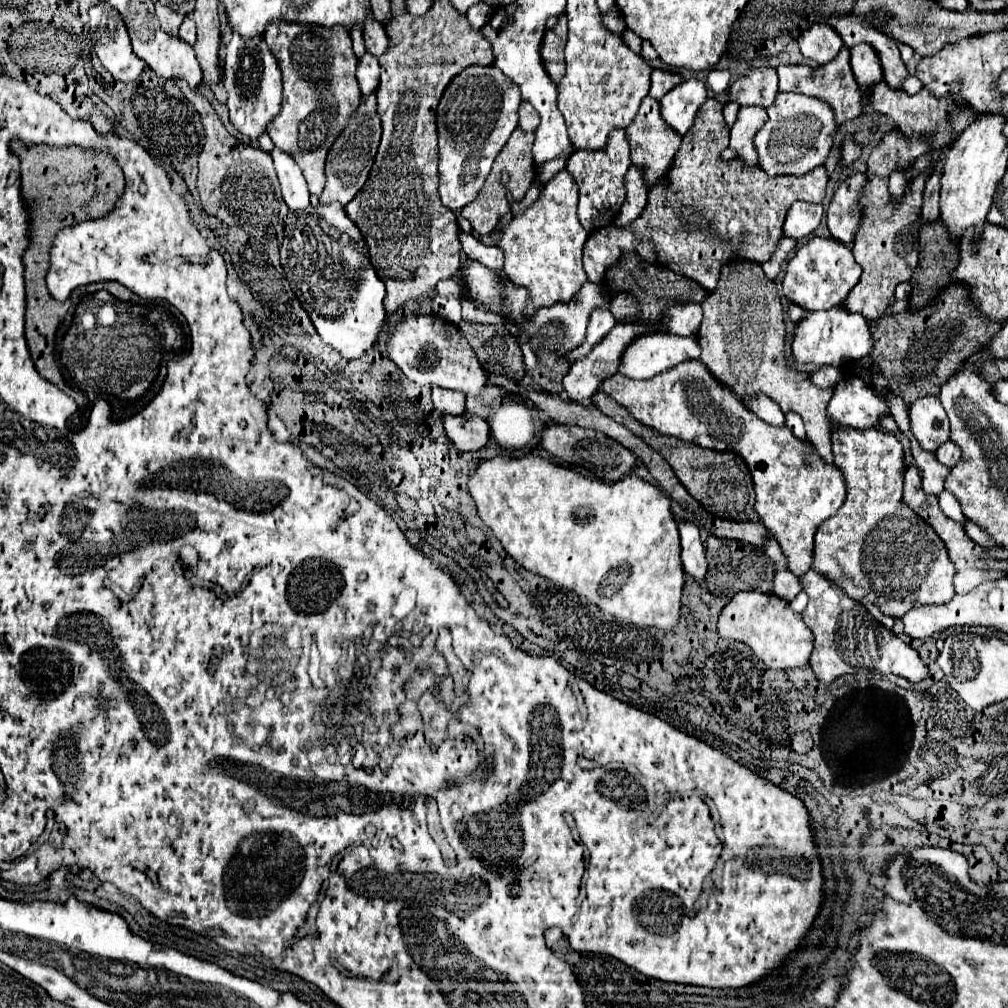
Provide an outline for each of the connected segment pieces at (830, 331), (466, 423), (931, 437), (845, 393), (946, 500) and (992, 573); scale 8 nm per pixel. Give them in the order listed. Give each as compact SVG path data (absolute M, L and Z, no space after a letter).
M838 306L828 312L808 312L808 316L796 326L792 348L798 364L840 366L842 362L858 360L870 354L874 348L874 340L862 314L852 314L842 306Z
M462 412L458 416L442 414L442 424L444 424L446 436L462 452L476 452L484 448L490 438L488 424L470 412Z
M938 396L918 398L908 406L908 420L922 450L934 452L950 438L950 422Z
M860 378L840 380L828 404L832 428L876 428L882 412L888 412L884 400L878 398Z
M942 490L942 494L938 494L938 500L940 500L942 512L948 514L948 518L954 518L956 522L964 524L966 518L964 518L964 514L962 514L962 510L960 510L960 504L958 504L958 500L956 500L948 490Z
M960 570L954 576L954 590L958 594L964 594L964 592L974 590L974 586L978 586L978 584L982 584L987 580L995 581L1005 577L1004 572L997 570Z

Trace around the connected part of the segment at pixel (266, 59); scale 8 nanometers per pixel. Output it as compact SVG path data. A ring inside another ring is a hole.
M238 32L232 34L232 40L226 46L224 58L224 88L228 92L228 108L230 122L234 128L252 140L258 140L262 132L266 132L266 124L280 112L282 102L282 72L270 48L264 46L262 38L244 40Z

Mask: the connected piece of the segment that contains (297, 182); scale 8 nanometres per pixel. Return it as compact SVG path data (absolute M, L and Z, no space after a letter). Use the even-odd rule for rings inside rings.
M274 148L270 152L272 160L274 160L274 168L282 186L282 198L288 204L290 210L298 210L298 208L308 208L310 200L308 200L308 186L306 180L302 176L300 166L282 150Z

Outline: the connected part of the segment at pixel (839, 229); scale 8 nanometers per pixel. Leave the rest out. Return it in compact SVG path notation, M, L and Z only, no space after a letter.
M852 172L840 186L838 192L834 194L826 222L830 236L844 246L850 246L856 234L856 228L860 224L860 206L858 206L858 192L866 184L866 174Z

